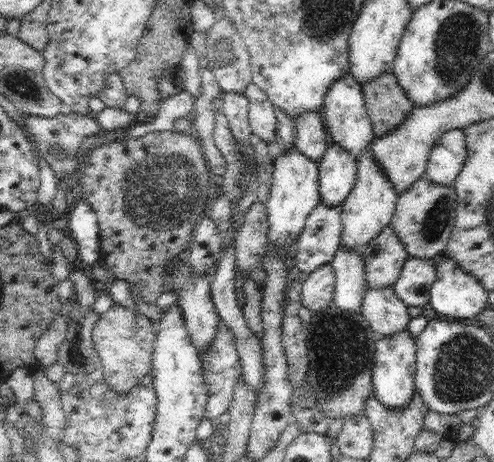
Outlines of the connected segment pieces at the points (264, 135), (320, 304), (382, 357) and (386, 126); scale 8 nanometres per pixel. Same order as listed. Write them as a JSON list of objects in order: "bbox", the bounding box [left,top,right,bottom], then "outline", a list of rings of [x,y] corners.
[{"bbox":[244,81,277,144],"outline":[[[252,81],[248,84],[244,96],[248,98],[249,124],[254,139],[270,144],[276,141],[277,117],[268,96]]]},{"bbox":[300,263,335,314],"outline":[[[326,263],[309,274],[302,283],[300,302],[314,314],[325,311],[332,303],[335,294],[334,269]]]},{"bbox":[372,329,417,409],"outline":[[[408,329],[396,334],[381,336],[376,341],[374,366],[372,369],[372,388],[382,406],[390,409],[404,409],[416,394],[415,372],[417,348],[415,339]]]},{"bbox":[361,70,415,137],"outline":[[[393,70],[382,72],[361,86],[365,108],[376,137],[396,129],[415,107]]]}]

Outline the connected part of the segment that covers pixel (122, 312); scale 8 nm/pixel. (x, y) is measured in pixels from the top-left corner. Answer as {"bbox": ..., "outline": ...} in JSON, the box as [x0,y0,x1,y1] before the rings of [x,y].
{"bbox":[92,303,156,394],"outline":[[[114,303],[96,321],[92,332],[94,348],[101,358],[102,377],[113,393],[126,394],[151,371],[156,325],[140,312]]]}

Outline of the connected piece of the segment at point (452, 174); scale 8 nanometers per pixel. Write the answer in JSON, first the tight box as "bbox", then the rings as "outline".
{"bbox":[424,129,467,186],"outline":[[[464,129],[448,130],[431,146],[424,175],[439,186],[452,186],[466,162],[467,154]]]}

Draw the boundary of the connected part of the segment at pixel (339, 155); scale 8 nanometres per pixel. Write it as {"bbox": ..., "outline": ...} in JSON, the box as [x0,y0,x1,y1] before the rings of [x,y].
{"bbox":[318,142,357,207],"outline":[[[336,142],[327,146],[322,160],[318,162],[319,190],[322,202],[328,207],[340,206],[352,191],[357,179],[357,160]]]}

